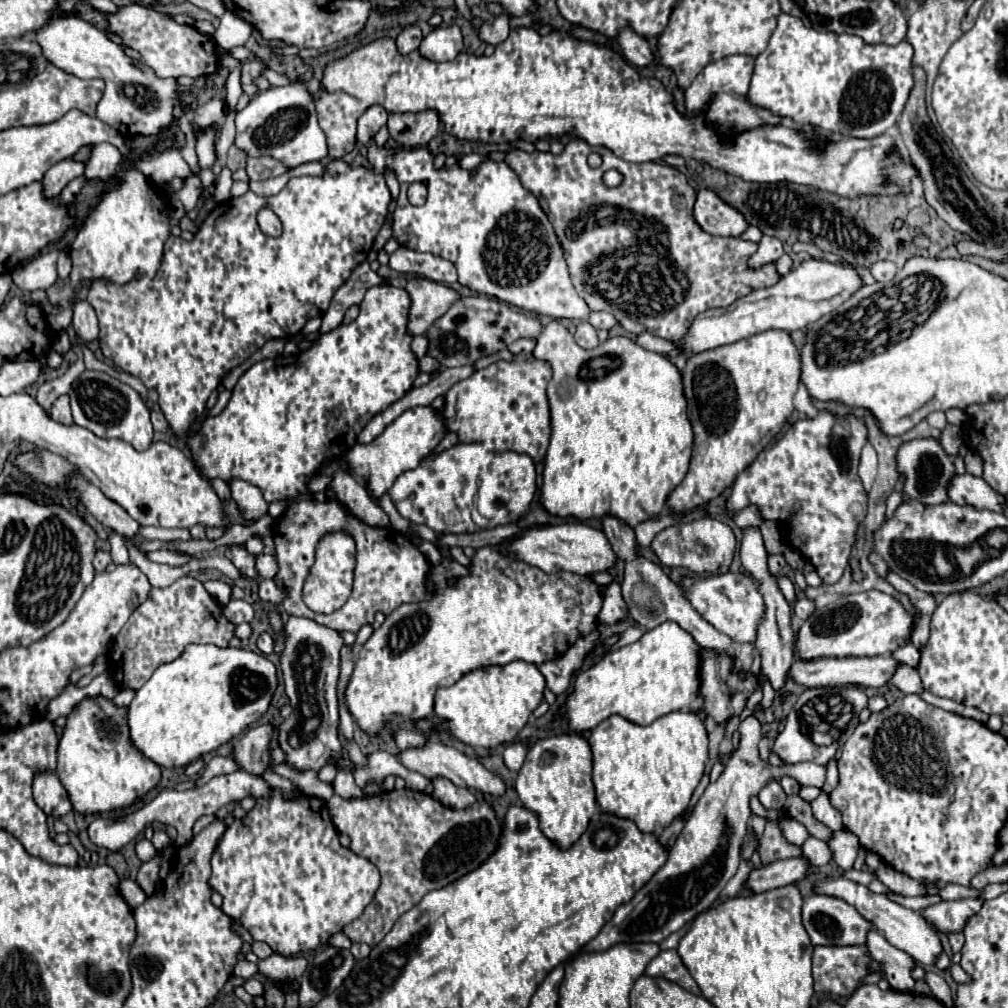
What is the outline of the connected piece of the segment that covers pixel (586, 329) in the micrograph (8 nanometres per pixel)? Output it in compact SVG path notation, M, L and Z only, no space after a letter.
M578 323L578 329L576 329L576 343L582 347L582 349L594 349L600 345L598 341L598 335L596 335L596 329L590 325L590 323Z

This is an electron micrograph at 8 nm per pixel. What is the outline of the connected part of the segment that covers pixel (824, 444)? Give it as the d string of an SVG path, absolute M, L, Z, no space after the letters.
M818 413L818 417L814 419L796 421L774 447L762 451L756 461L736 477L736 481L732 483L732 493L724 503L726 515L734 519L736 511L754 503L762 519L774 519L786 527L786 543L802 551L802 555L814 565L816 573L826 585L836 583L848 565L856 529L866 517L868 497L856 473L864 443L866 427L852 415L848 423L830 413Z

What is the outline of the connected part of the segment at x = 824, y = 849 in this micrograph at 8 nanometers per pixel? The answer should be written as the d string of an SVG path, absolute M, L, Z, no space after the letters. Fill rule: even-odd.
M808 837L802 845L802 855L808 859L808 863L812 865L826 865L832 859L832 853L828 849L828 845L816 837Z

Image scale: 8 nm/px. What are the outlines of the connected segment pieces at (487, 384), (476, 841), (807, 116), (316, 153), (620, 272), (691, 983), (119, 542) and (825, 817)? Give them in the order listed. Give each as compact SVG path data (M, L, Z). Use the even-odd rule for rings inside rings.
M516 355L514 361L496 361L478 369L472 377L458 381L444 393L442 421L448 433L458 435L458 443L482 443L492 453L516 451L542 463L550 443L550 405L546 397L548 379L552 379L546 361Z
M392 789L392 791L382 791L380 795L374 795L374 797L362 797L362 799L350 799L350 801L338 795L332 795L332 799L328 801L328 811L332 815L336 829L340 833L346 833L352 839L350 851L372 861L382 875L382 883L372 903L364 909L364 913L358 919L354 919L342 929L352 943L368 943L370 947L378 945L384 939L384 935L392 929L396 919L404 915L408 909L412 909L416 903L420 903L420 899L426 893L434 889L442 889L448 883L454 883L466 873L480 867L498 849L498 843L504 831L504 819L498 817L496 811L486 801L476 801L472 809L466 807L456 811L442 805L428 793L410 791L410 789L400 789L400 791Z
M780 13L778 25L770 37L766 51L756 57L754 75L748 91L750 103L770 109L776 115L794 119L798 125L812 125L826 133L842 133L844 137L878 137L898 121L912 87L912 47L902 41L896 47L868 45L856 35L830 35L804 27L800 19Z
M302 83L272 87L252 97L250 103L236 113L234 145L242 149L246 157L270 155L290 169L302 163L322 161L328 155L326 135L316 121L312 95Z
M572 139L564 147L562 155L540 151L526 153L516 149L506 155L506 163L518 173L522 185L542 201L544 211L550 215L556 235L564 247L574 287L588 307L592 311L612 313L628 333L650 331L662 339L678 341L698 313L712 307L728 307L752 289L768 287L780 279L776 267L762 267L762 271L746 271L746 267L742 267L742 259L754 251L756 243L734 237L714 237L694 223L692 199L696 197L692 197L692 193L696 195L696 191L688 185L686 175L670 165L630 163L616 157L606 147L590 147L584 139ZM592 151L602 157L602 165L596 169L586 163ZM610 169L620 171L624 177L618 187L608 187L602 181L602 175Z
M668 949L668 951L660 951L658 957L654 957L644 975L648 977L660 977L660 979L666 979L666 981L672 981L672 983L678 983L680 987L684 987L686 991L694 993L694 995L700 995L700 989L696 985L696 981L692 979L692 975L688 973L686 965L682 963L680 955L676 949Z
M110 533L108 541L110 541L110 554L113 563L116 565L128 563L128 550L124 547L124 539L118 533Z
M824 791L812 801L812 811L814 811L814 817L820 823L824 823L826 827L830 827L832 831L842 831L842 819L840 819L838 811L830 805L828 795Z

